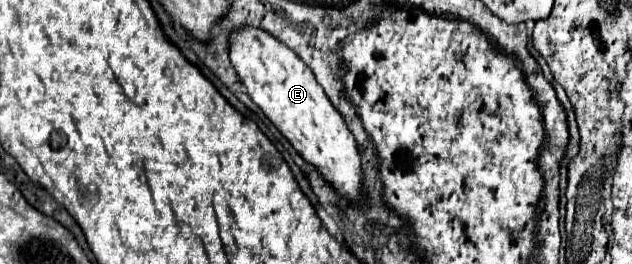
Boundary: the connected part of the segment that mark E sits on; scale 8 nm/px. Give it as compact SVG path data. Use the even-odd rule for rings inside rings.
M240 27L236 31L230 31L228 37L228 49L230 49L230 61L240 77L240 81L246 85L250 99L264 111L264 115L278 127L278 131L292 143L292 147L312 165L318 167L322 177L334 185L338 193L342 193L348 199L362 199L362 173L360 173L360 153L356 147L356 141L346 127L342 115L332 107L330 99L326 97L324 89L318 85L312 69L286 45L282 45L276 37L266 33L260 27Z

